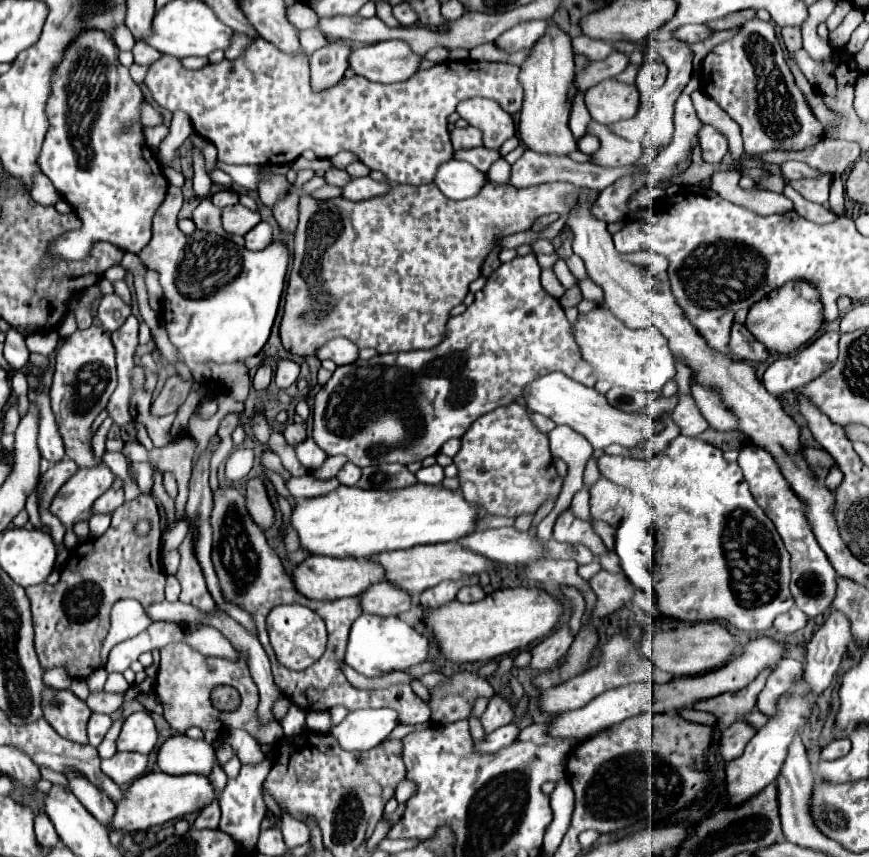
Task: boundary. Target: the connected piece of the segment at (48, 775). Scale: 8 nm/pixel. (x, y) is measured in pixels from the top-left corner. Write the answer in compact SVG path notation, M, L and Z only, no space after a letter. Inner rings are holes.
M39 766L39 770L43 779L52 782L53 784L61 784L63 788L67 788L67 790L69 790L69 780L67 780L63 774L55 772L50 768L45 768L44 766Z

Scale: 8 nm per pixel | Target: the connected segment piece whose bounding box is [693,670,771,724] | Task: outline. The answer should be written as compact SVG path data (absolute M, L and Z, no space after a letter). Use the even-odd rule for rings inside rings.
M763 670L763 674L759 674L759 678L755 678L755 682L751 682L747 688L743 688L739 692L731 692L731 694L727 692L727 694L709 698L709 700L695 702L693 708L711 712L719 720L719 724L737 722L743 718L743 714L749 714L755 708L757 694L763 690L769 674L771 674L771 670Z

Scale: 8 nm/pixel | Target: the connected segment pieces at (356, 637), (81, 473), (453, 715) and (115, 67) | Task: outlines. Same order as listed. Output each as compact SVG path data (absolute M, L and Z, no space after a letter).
M362 612L354 621L348 637L345 662L357 672L379 678L389 672L405 672L411 666L429 660L429 638L397 616L378 616Z
M105 462L91 468L79 468L75 476L71 476L55 500L51 502L51 512L67 526L67 548L77 546L77 536L71 526L79 520L87 520L91 514L93 502L109 490L115 482L115 474L109 470Z
M459 672L451 676L449 682L435 686L431 692L431 722L451 724L463 720L471 712L471 704L479 696L491 698L495 694L493 686L471 672Z
M87 30L67 48L63 62L51 78L53 92L47 100L47 118L51 126L45 134L37 164L81 220L81 228L49 242L47 256L53 262L81 262L91 254L91 248L97 242L111 242L125 252L137 254L151 240L151 218L161 206L169 186L163 168L157 162L157 156L143 138L143 92L131 80L129 70L119 64L117 52L119 50L111 34Z

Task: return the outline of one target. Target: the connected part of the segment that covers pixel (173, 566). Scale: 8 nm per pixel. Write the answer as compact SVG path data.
M178 550L162 553L162 565L167 574L175 574L180 564Z

